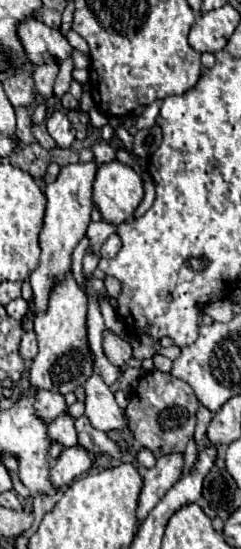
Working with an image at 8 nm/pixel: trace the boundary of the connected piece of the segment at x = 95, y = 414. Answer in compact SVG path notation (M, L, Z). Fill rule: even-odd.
M92 374L84 384L86 390L86 418L96 430L108 432L116 428L124 428L122 410L114 400L114 394L104 384L100 374Z

